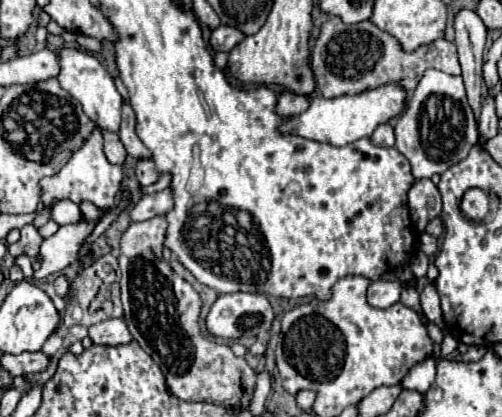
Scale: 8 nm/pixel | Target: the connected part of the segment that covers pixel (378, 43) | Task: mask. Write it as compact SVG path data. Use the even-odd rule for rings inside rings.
M329 17L313 45L311 67L319 91L325 97L341 97L349 93L361 93L365 89L379 87L389 81L401 83L409 93L421 81L425 69L439 69L449 75L461 75L457 61L455 43L445 41L443 37L431 45L423 45L413 53L405 53L399 43L385 31L377 29L371 21L361 21L357 25L345 25L339 17Z

